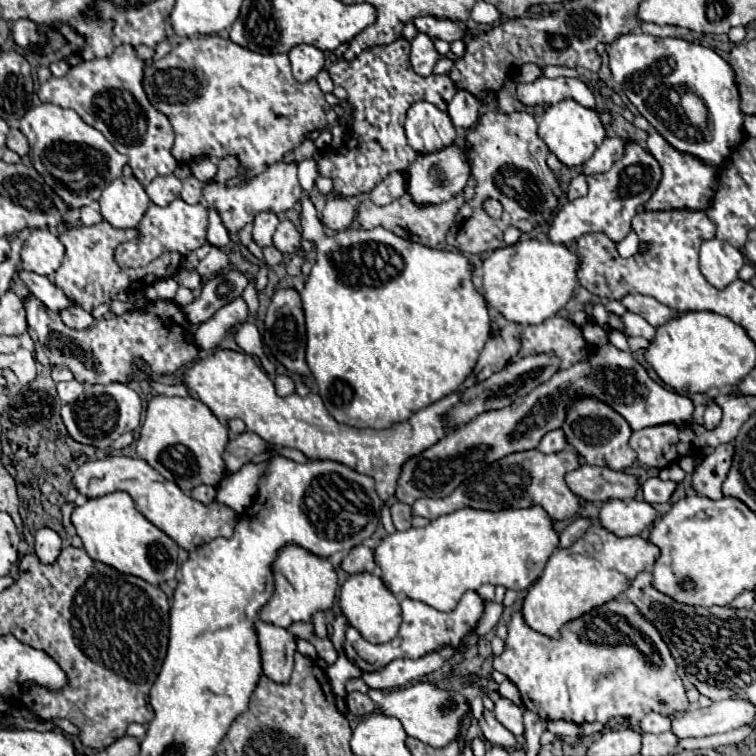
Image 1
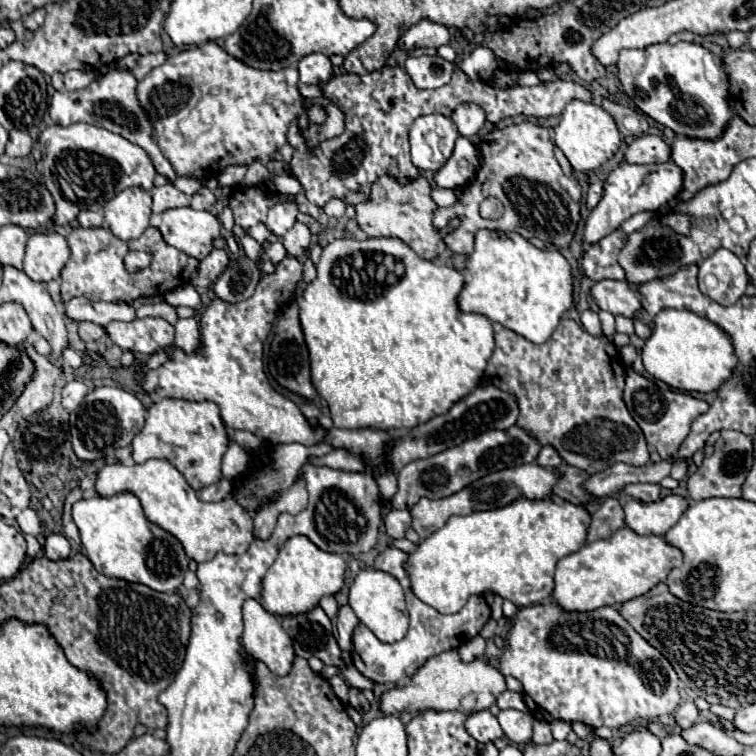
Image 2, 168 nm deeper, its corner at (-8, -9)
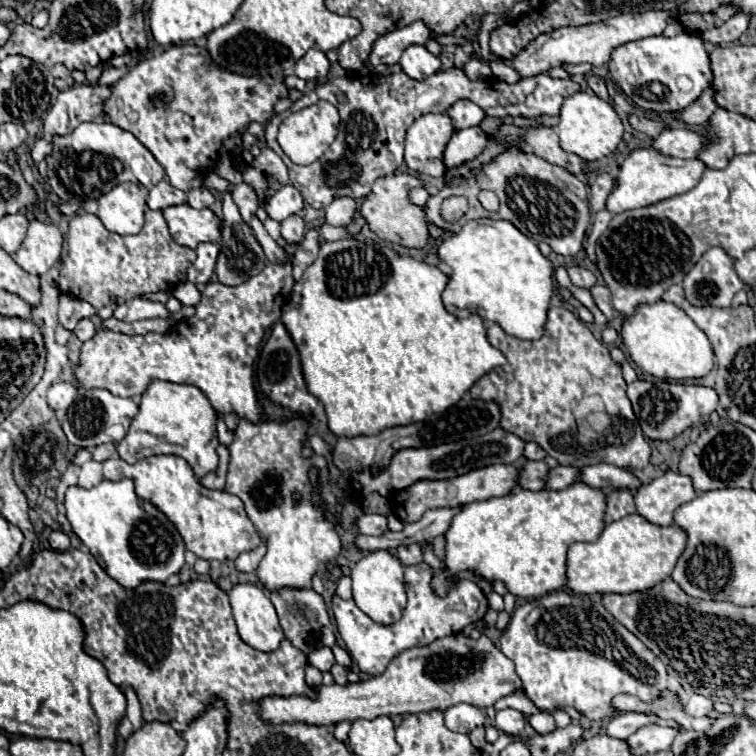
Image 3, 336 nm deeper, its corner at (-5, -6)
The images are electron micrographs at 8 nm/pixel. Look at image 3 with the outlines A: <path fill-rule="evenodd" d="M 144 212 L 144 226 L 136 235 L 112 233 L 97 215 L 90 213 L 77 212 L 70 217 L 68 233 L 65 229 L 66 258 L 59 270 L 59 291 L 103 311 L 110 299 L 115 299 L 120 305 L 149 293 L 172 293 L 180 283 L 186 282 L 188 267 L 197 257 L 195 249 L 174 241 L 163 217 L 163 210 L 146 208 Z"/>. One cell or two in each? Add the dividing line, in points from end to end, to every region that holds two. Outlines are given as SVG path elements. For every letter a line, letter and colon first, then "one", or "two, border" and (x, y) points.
A: one

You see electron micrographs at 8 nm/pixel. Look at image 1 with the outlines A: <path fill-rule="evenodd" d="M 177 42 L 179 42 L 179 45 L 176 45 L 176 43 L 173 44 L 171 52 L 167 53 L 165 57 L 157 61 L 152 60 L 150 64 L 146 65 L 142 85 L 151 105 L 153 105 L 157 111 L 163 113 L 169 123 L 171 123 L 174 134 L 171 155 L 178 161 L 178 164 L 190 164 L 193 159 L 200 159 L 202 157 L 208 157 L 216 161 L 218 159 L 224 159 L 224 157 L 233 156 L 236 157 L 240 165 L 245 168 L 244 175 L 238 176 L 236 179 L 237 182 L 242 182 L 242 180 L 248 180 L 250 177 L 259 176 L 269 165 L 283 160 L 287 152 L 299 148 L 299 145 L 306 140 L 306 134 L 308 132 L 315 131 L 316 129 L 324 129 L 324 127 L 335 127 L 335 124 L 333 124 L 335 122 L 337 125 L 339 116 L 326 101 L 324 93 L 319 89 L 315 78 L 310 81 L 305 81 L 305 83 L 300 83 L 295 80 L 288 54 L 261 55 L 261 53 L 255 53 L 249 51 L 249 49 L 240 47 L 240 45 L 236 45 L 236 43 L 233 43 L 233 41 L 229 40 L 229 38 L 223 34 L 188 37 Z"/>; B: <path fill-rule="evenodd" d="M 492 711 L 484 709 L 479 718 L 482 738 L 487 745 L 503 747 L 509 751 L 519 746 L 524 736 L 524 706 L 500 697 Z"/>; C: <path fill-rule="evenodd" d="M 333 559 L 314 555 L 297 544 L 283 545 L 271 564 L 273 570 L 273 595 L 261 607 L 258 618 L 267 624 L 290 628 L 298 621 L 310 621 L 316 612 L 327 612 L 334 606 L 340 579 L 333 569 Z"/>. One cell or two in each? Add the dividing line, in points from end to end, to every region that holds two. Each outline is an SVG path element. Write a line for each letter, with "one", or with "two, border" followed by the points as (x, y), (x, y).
A: one
B: two, border (492, 712), (505, 727), (519, 739)
C: one

